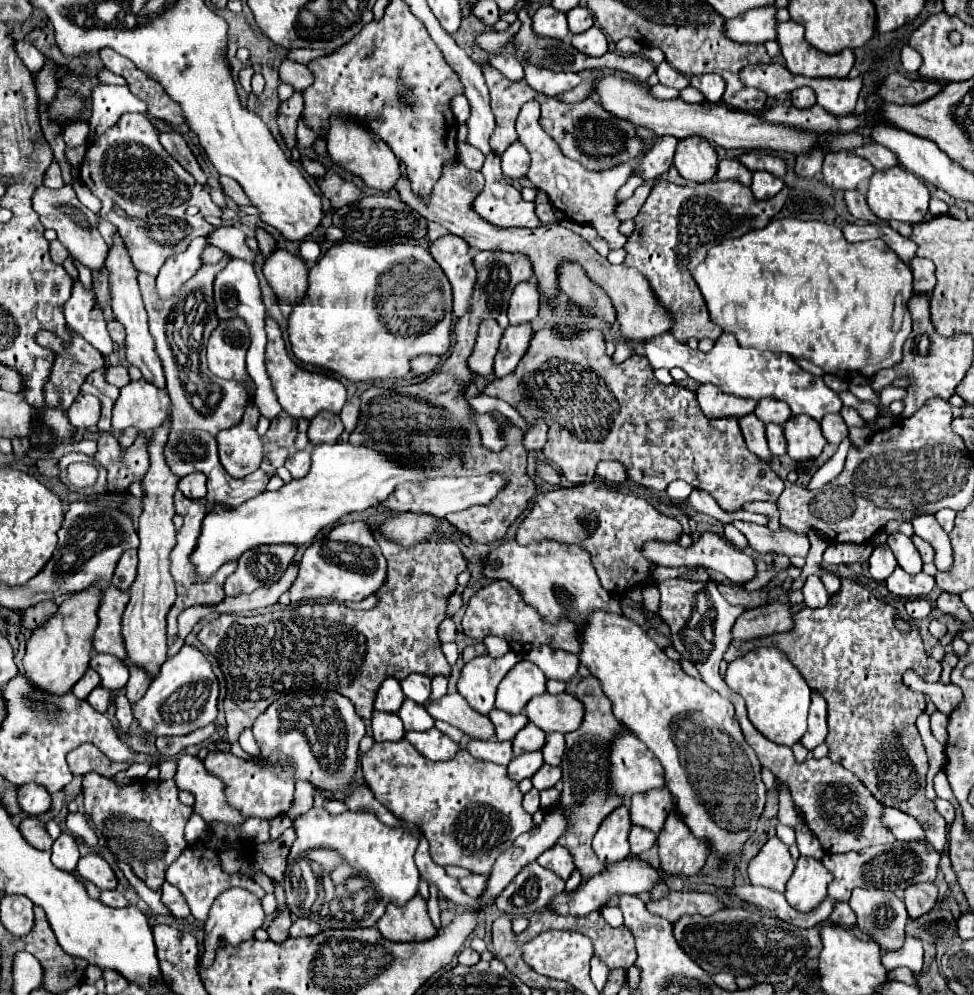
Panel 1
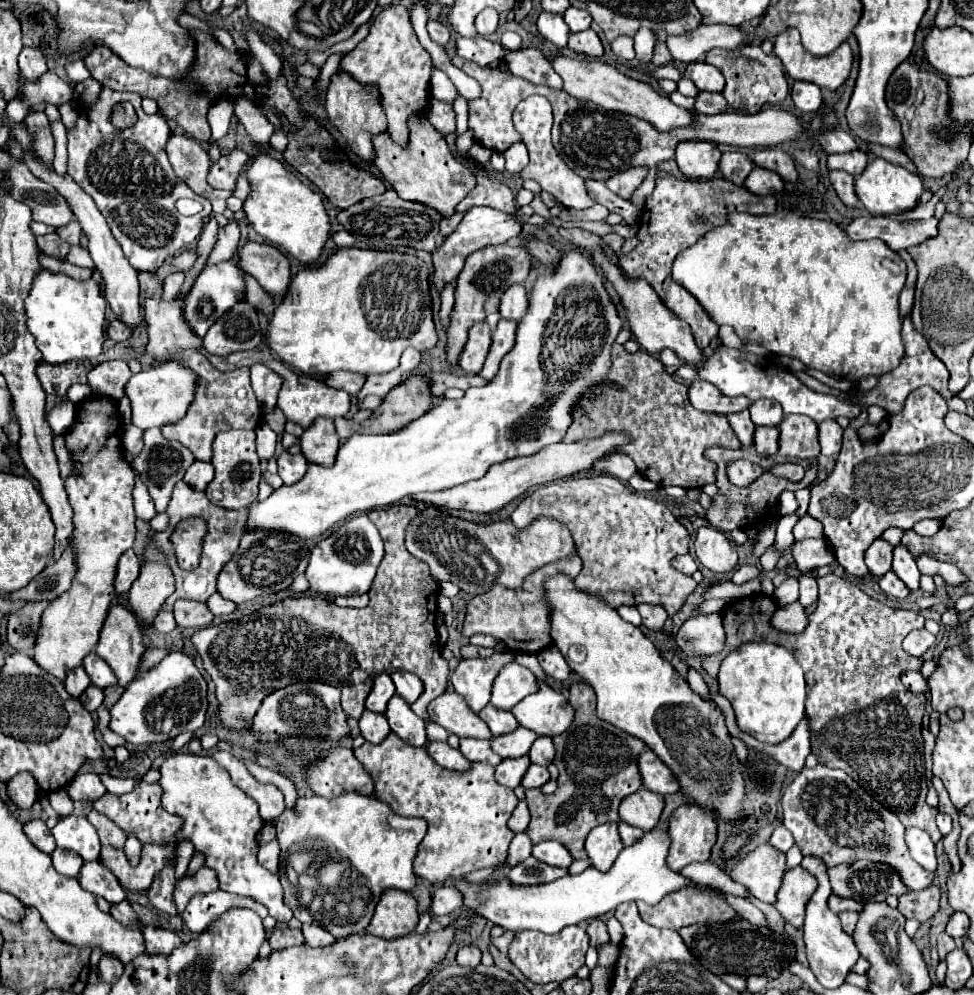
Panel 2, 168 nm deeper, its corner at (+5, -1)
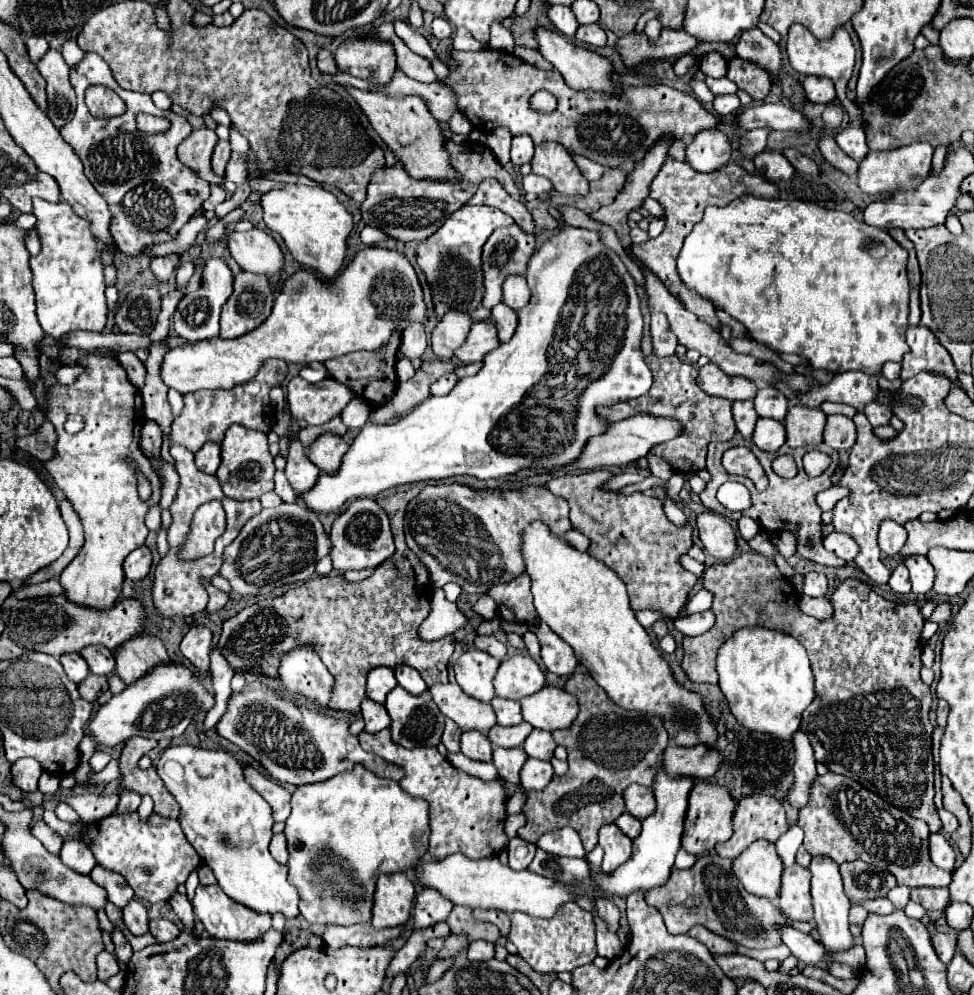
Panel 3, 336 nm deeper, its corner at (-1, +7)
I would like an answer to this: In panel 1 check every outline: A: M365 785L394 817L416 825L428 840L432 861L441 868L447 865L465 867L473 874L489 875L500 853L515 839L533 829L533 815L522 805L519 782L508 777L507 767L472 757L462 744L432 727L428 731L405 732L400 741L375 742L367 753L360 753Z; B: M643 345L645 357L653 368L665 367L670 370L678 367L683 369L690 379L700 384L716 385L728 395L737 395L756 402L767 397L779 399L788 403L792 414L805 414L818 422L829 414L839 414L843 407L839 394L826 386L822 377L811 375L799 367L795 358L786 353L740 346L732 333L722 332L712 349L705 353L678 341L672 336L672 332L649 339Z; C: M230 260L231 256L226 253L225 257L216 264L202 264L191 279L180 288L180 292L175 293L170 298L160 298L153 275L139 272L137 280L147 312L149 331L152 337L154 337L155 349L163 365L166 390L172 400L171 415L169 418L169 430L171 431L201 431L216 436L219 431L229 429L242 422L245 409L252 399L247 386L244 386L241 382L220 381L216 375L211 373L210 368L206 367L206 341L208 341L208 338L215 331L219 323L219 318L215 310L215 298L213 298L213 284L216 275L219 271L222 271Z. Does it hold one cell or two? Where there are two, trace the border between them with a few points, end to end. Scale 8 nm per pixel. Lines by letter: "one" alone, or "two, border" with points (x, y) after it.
A: two, border (404, 738), (429, 760), (435, 761), (450, 760), (460, 750), (462, 745)
B: one
C: one

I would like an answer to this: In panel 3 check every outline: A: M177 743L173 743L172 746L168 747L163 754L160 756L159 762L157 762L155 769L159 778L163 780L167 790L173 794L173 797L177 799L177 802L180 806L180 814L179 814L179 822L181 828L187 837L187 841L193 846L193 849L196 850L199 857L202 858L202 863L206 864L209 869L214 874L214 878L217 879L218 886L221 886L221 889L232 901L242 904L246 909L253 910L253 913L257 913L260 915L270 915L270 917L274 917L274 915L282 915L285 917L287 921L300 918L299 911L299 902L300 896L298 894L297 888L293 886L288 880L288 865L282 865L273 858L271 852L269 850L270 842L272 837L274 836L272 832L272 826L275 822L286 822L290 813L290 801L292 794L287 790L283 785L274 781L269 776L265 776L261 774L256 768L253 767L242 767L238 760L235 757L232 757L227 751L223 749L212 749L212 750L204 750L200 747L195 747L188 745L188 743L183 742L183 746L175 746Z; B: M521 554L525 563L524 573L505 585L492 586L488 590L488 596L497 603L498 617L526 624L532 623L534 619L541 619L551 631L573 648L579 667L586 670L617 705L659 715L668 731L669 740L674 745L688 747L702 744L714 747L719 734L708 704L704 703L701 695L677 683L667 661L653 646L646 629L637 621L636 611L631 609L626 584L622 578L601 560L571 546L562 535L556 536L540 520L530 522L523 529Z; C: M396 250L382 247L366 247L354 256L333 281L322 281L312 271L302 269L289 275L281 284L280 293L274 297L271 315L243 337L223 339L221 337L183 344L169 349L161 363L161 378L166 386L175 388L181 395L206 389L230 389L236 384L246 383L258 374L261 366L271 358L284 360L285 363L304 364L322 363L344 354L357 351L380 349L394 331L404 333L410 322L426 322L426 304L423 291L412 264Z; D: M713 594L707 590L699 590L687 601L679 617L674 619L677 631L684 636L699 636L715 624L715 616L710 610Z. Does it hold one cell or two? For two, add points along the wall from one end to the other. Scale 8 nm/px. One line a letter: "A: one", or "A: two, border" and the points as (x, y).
A: two, border (244, 767), (243, 775), (245, 779), (271, 808), (271, 815), (275, 821)
B: two, border (524, 573), (529, 578), (530, 594), (538, 618)
C: one
D: two, border (709, 609), (694, 613), (679, 617)

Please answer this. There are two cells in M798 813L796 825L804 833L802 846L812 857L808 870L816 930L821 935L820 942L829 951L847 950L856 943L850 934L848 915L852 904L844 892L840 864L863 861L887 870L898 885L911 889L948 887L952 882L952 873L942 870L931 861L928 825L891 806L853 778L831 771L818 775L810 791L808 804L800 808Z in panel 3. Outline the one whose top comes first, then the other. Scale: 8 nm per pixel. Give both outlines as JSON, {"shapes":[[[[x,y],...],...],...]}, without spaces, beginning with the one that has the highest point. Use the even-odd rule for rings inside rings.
{"shapes":[[[[831,771],[818,775],[810,791],[808,804],[800,808],[798,813],[796,825],[804,833],[802,846],[811,857],[829,857],[837,865],[860,860],[887,870],[898,885],[911,889],[948,887],[952,882],[952,873],[942,870],[931,861],[928,825],[891,806],[853,778]]],[[[824,856],[812,857],[808,866],[810,872],[810,894],[814,909],[814,921],[816,930],[821,935],[820,942],[829,951],[847,950],[855,945],[855,939],[850,934],[850,923],[848,919],[851,901],[844,892],[844,884],[839,870],[839,865],[832,858]]]]}

